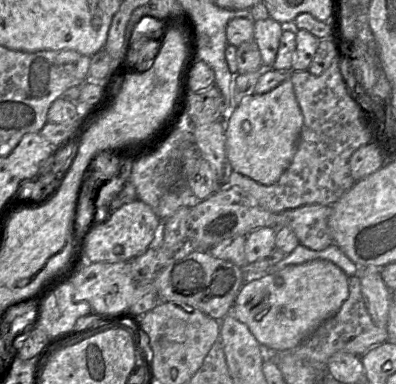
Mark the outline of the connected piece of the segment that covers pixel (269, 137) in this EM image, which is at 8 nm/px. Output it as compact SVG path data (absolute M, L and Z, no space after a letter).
M290 79L267 93L255 93L243 99L228 112L224 120L226 120L226 155L232 170L263 185L276 183L292 162L304 122Z

